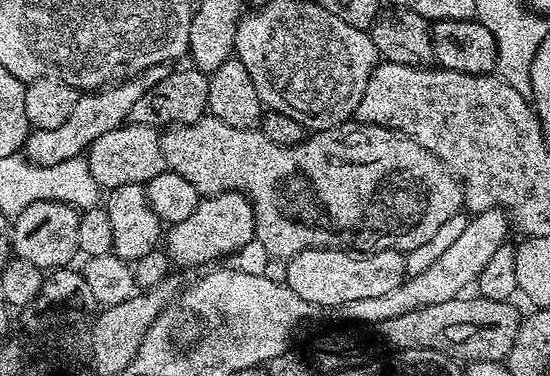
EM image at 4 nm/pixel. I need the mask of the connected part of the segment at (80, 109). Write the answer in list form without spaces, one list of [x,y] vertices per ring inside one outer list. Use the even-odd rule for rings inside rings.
[[[166,64],[150,66],[137,76],[130,76],[127,80],[81,94],[70,118],[66,118],[62,126],[54,126],[54,130],[38,128],[29,131],[22,149],[23,155],[30,163],[38,166],[58,166],[58,162],[66,162],[75,156],[83,157],[95,139],[102,138],[102,134],[110,134],[110,130],[125,123],[138,98],[142,98],[142,94],[146,94],[150,86],[158,86],[158,82],[162,82],[162,78],[166,78],[169,71],[169,65]]]

